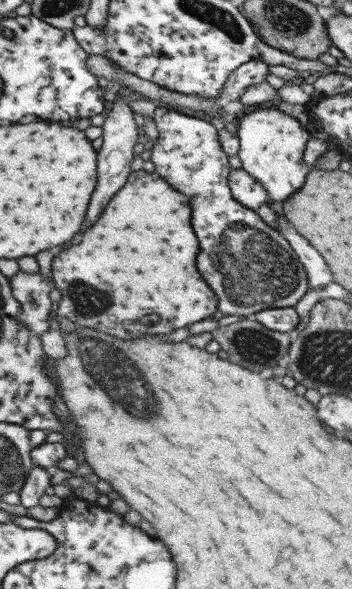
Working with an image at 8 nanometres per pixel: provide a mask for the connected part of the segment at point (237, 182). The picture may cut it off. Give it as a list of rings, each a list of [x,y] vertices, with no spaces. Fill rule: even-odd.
[[[243,168],[231,169],[228,177],[231,195],[237,203],[256,211],[268,202],[269,193],[259,181],[253,179]]]

